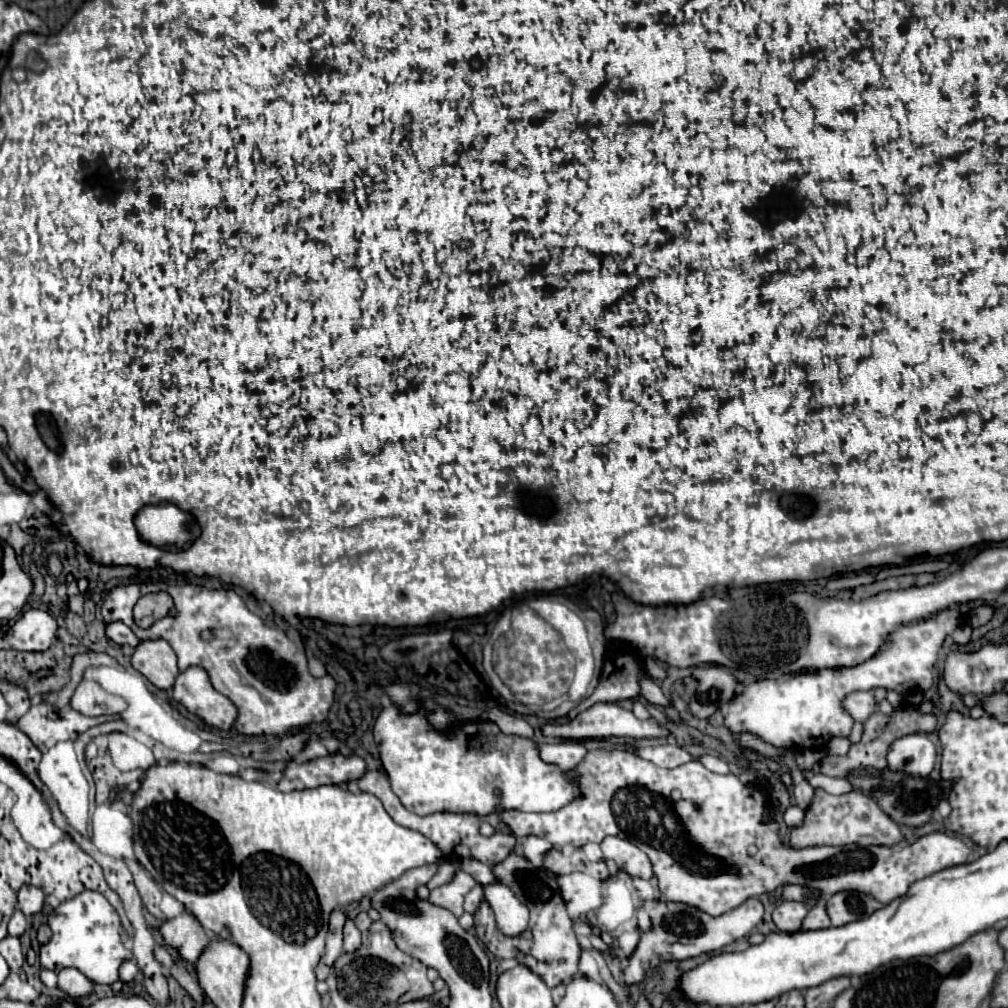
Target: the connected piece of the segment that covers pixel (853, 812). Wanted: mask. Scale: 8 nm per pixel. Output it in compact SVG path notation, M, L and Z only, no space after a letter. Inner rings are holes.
M817 788L815 798L813 798L811 806L807 808L805 822L799 828L791 830L789 846L793 846L795 850L809 848L809 846L825 846L825 844L829 844L829 846L843 846L843 844L895 846L903 840L905 840L905 836L903 836L901 828L897 826L897 822L893 822L877 806L877 802L873 798L869 798L857 790L853 790L849 794L833 796L833 794L827 794L825 790Z

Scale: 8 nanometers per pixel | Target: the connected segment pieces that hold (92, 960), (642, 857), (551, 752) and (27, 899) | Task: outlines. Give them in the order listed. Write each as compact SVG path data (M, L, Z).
M85 890L79 896L61 902L61 906L51 912L49 926L53 930L53 936L39 950L39 962L47 970L59 972L67 966L73 966L97 984L113 984L115 980L119 980L121 962L133 958L133 954L123 948L121 922L117 912L99 892Z
M607 836L601 842L601 850L605 858L611 858L621 870L625 870L629 876L639 876L639 878L651 878L653 868L643 850L639 850L635 844L629 840L617 838L617 836Z
M575 742L567 744L539 744L541 758L545 762L557 764L563 770L573 770L583 760L583 746Z
M23 886L23 888L19 890L17 908L19 908L27 918L31 918L33 914L41 912L41 908L43 908L43 898L45 898L45 894L43 894L41 888L37 888L37 886Z

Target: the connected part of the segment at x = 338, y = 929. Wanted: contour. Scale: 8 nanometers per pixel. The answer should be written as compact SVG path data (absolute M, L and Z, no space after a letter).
M337 908L331 914L329 920L329 934L327 934L327 950L323 956L323 962L327 966L333 966L333 962L343 954L343 924L345 924L347 916Z

